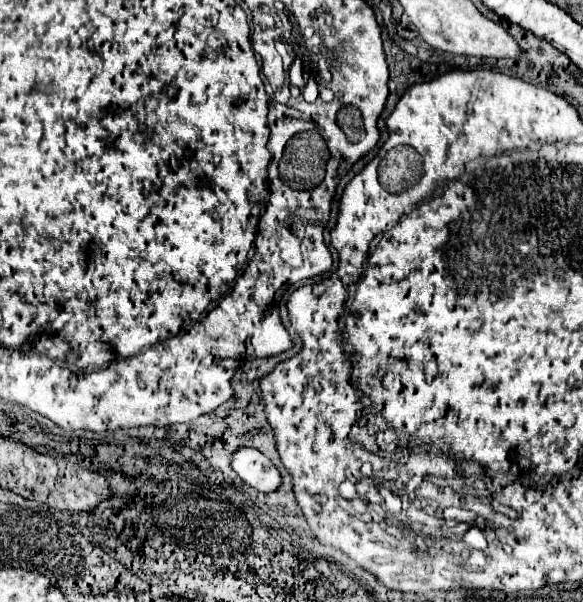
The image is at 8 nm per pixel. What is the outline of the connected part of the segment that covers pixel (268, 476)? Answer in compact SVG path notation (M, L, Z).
M240 448L232 456L232 468L248 486L260 492L274 492L282 484L278 468L256 448Z

